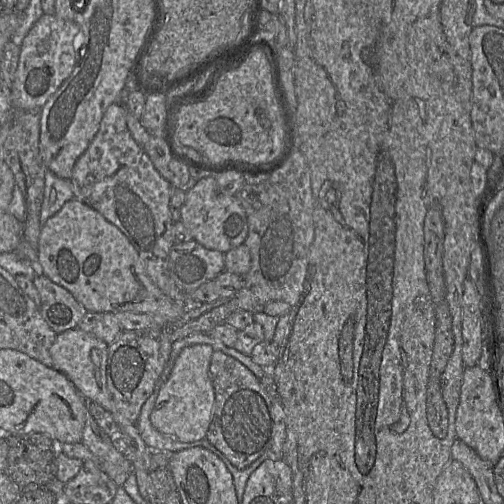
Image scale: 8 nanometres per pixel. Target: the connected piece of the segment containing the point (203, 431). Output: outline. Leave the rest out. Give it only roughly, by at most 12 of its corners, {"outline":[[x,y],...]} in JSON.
{"outline":[[206,344],[181,351],[150,415],[181,442],[206,437],[215,403]]}

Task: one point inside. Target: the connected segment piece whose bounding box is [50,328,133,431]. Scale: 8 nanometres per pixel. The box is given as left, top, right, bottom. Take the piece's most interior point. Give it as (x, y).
(82, 357)

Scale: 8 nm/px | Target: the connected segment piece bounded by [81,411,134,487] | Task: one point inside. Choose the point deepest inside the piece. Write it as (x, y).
(115, 464)

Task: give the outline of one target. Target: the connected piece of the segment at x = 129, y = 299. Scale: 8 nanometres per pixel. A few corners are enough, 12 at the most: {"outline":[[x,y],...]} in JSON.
{"outline":[[77,199],[36,265],[87,313],[174,322],[128,238]]}

